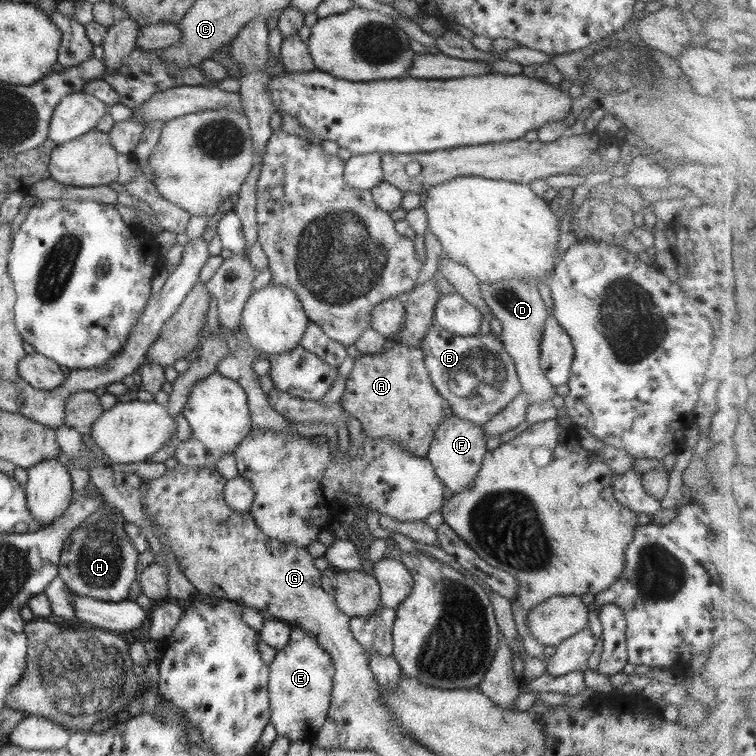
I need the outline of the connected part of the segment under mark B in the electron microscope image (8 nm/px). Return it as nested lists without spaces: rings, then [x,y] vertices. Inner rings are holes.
[[[434,324],[419,348],[423,351],[432,385],[450,403],[457,417],[474,424],[486,424],[522,391],[514,362],[492,333],[464,337]]]

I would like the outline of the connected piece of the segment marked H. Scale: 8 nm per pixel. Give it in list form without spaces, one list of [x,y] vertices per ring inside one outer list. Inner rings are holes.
[[[106,517],[92,523],[84,522],[71,532],[64,544],[58,577],[68,585],[72,594],[108,602],[127,600],[130,586],[138,576],[139,553],[128,538],[123,522],[112,522]]]

